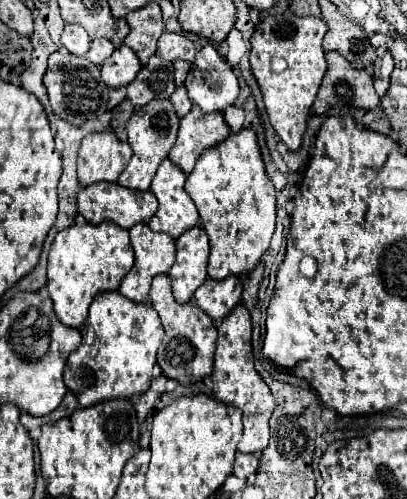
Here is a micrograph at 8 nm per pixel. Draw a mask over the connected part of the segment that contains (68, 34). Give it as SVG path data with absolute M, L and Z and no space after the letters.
M66 24L60 42L68 52L72 52L76 56L84 56L88 52L88 48L90 48L88 32L78 24Z

